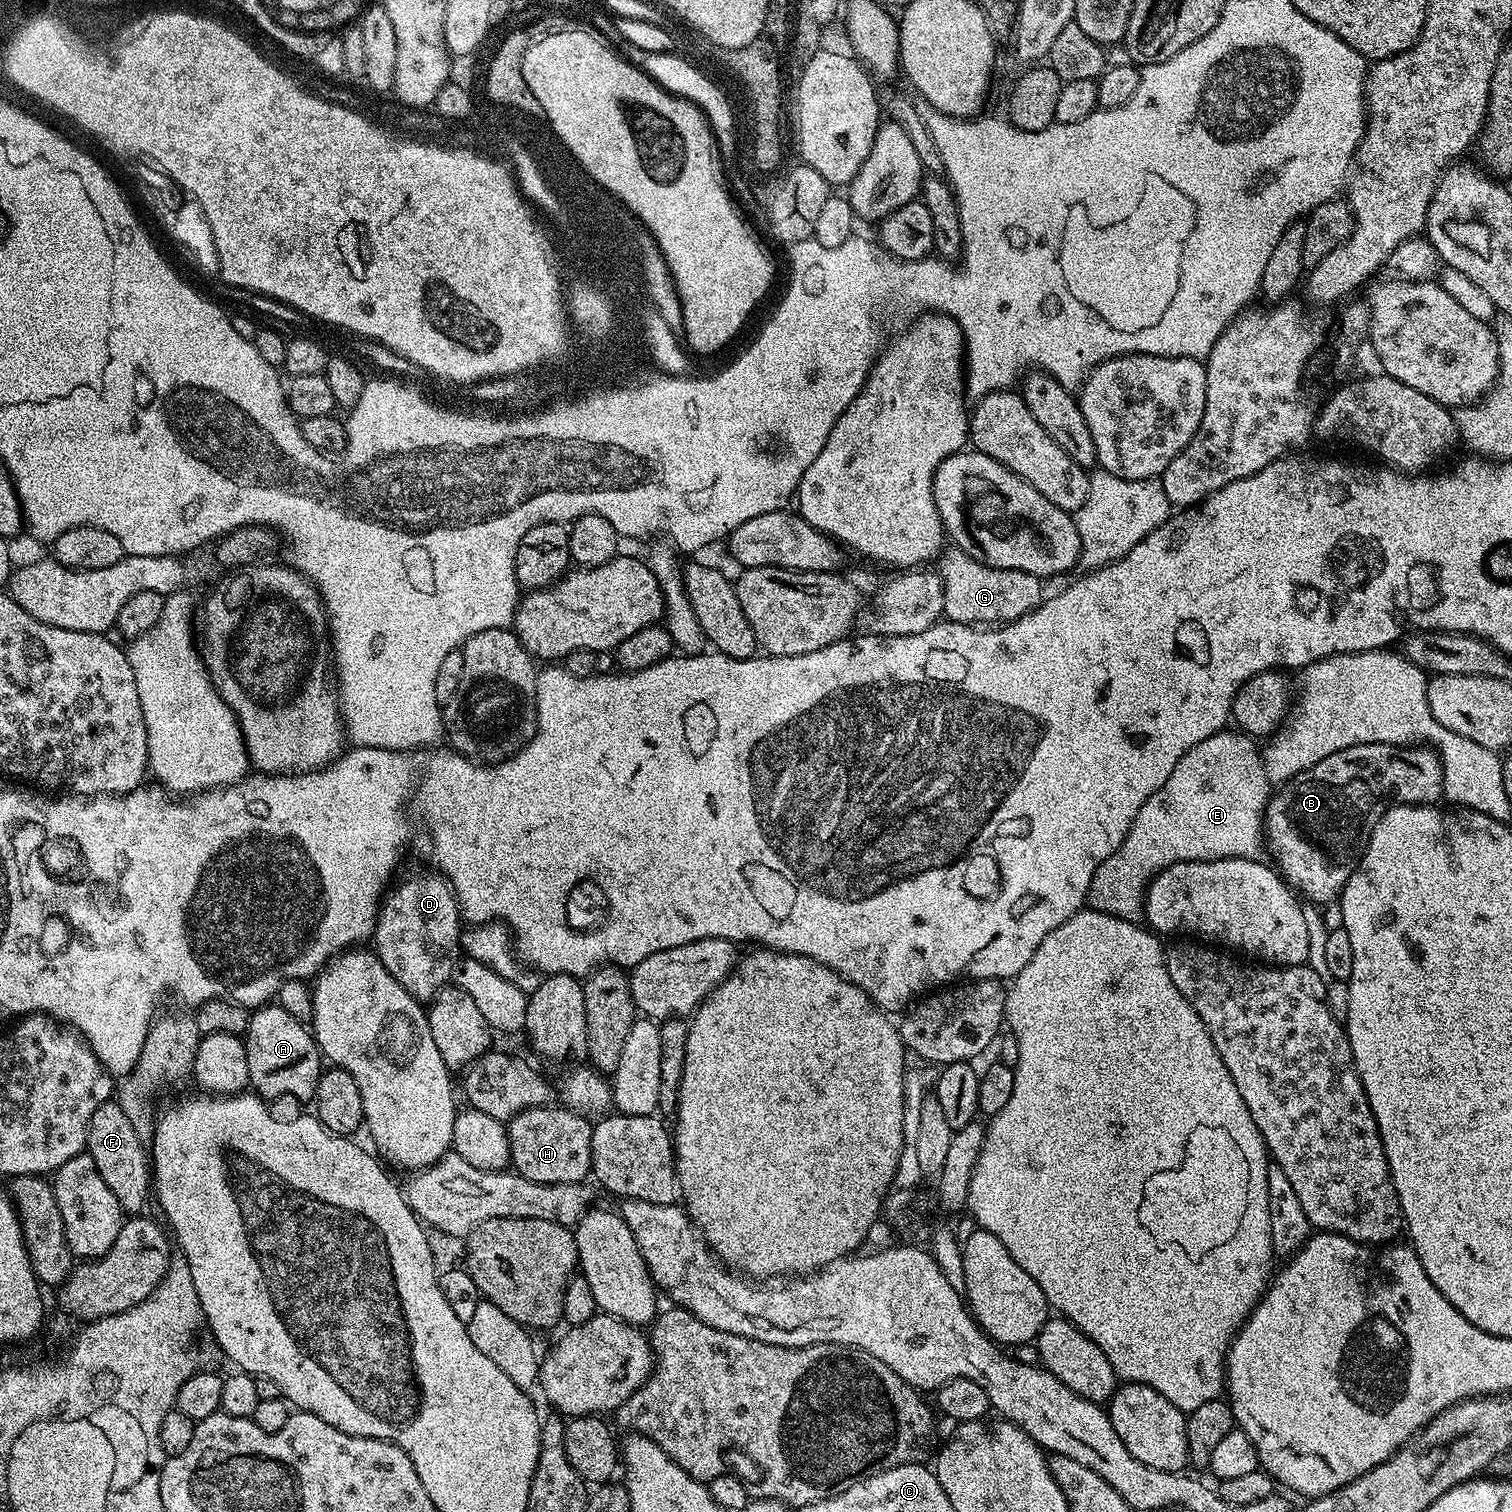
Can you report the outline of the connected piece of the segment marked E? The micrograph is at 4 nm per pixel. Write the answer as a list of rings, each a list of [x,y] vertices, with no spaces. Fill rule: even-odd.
[[[1225,730],[1182,754],[1178,766],[1170,770],[1170,778],[1138,810],[1124,845],[1098,866],[1090,882],[1087,907],[1139,921],[1145,915],[1148,885],[1165,868],[1191,860],[1259,857],[1265,843],[1263,815],[1270,781],[1256,744],[1253,737],[1239,730]]]

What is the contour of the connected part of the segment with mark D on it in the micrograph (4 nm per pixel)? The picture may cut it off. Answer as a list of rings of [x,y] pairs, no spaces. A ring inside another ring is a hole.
[[[427,871],[402,881],[400,885],[397,883],[387,893],[380,906],[374,933],[374,951],[382,966],[386,966],[388,973],[421,1002],[430,1002],[445,988],[453,979],[462,956],[462,917],[456,892],[439,872]]]

